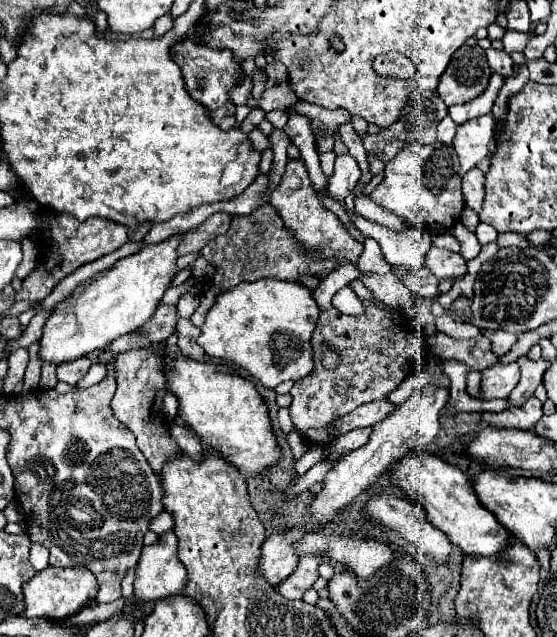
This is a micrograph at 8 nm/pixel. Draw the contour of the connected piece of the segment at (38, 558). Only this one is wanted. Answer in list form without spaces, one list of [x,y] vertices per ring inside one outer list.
[[[32,544],[30,546],[30,562],[38,572],[44,570],[48,566],[48,550],[42,544]]]

